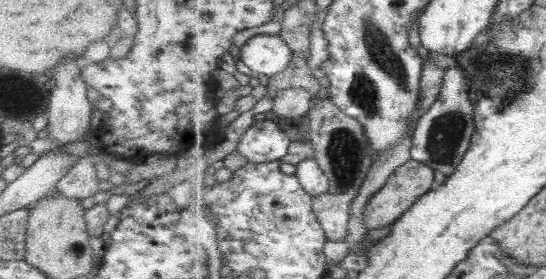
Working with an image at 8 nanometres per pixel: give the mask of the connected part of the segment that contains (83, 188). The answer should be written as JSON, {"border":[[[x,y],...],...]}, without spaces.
{"border":[[[85,157],[69,168],[69,172],[61,177],[55,185],[55,191],[61,197],[69,199],[85,199],[99,191],[95,173],[95,157]]]}

